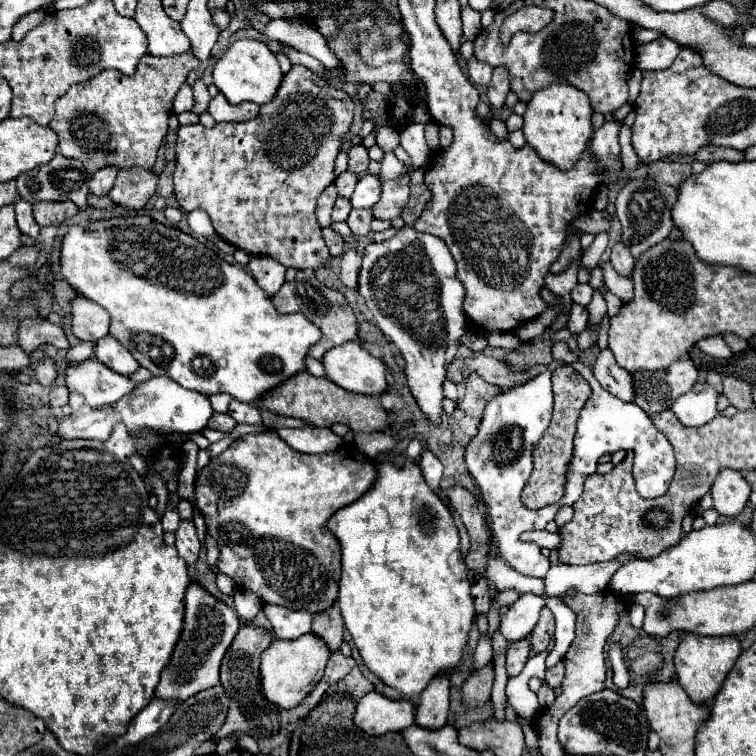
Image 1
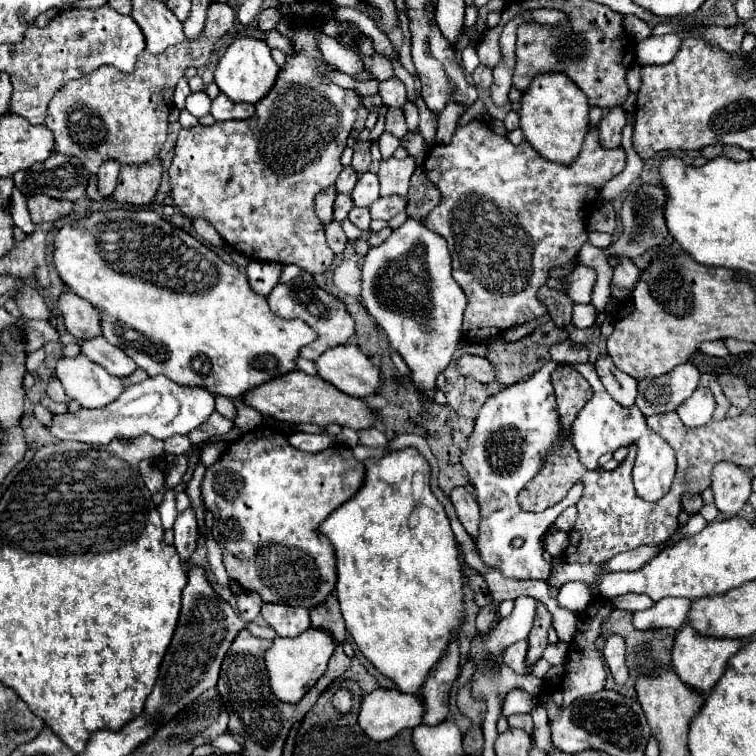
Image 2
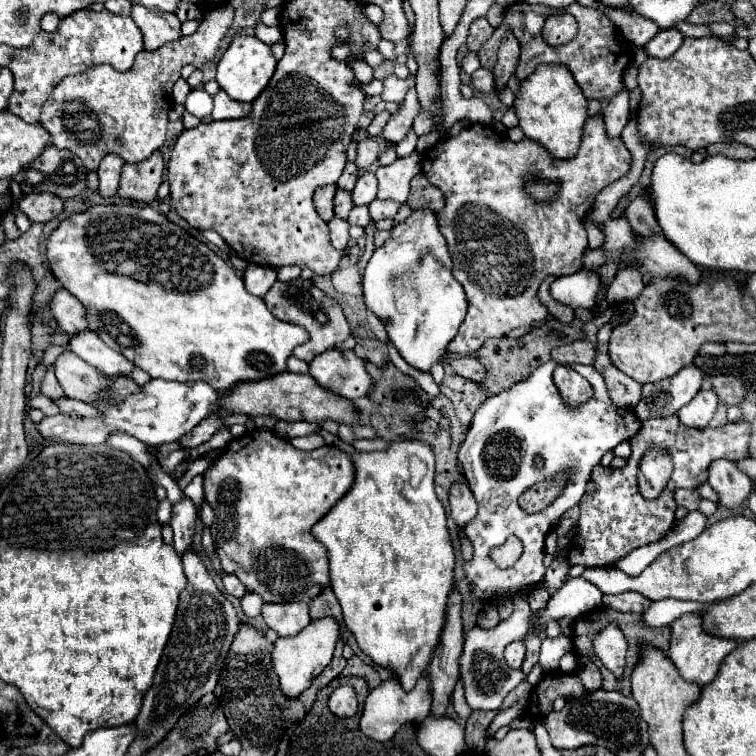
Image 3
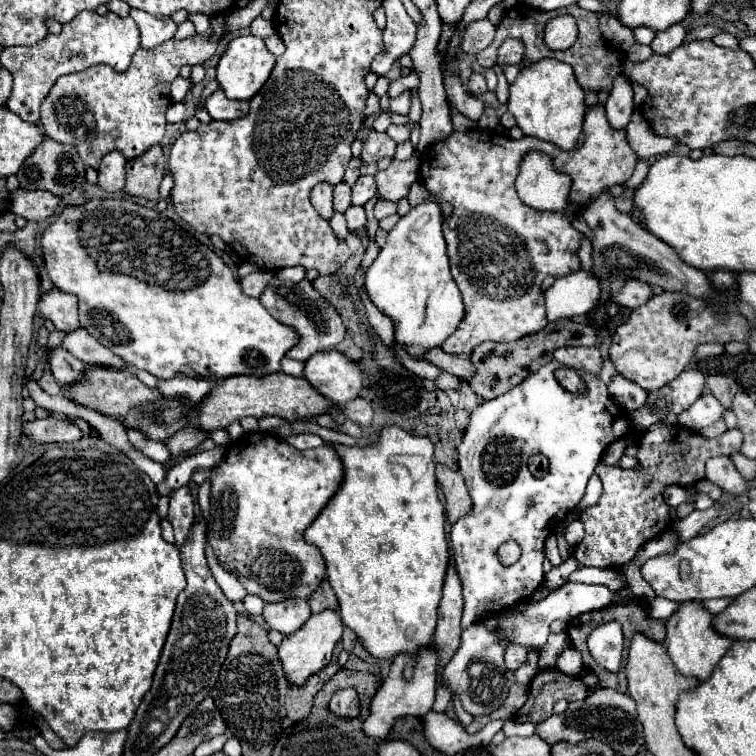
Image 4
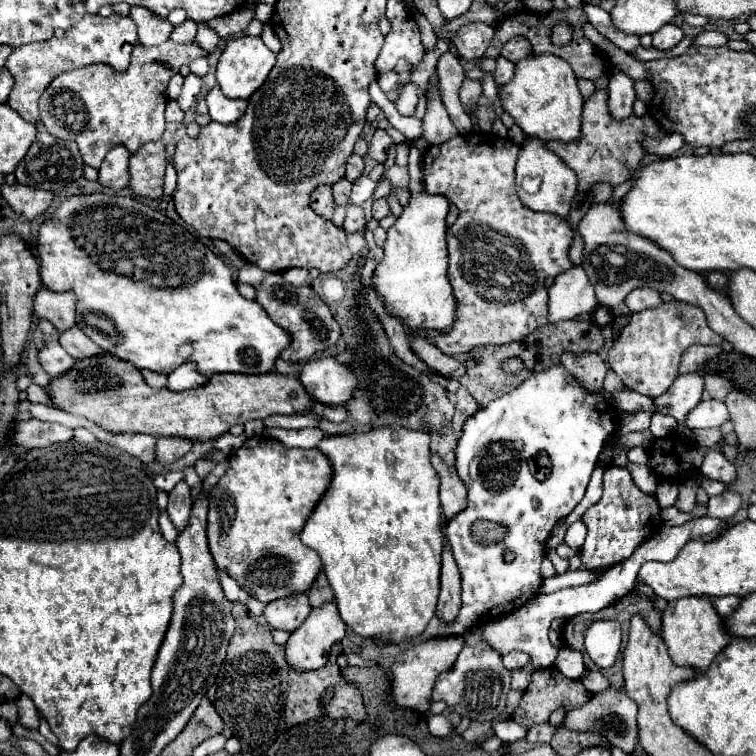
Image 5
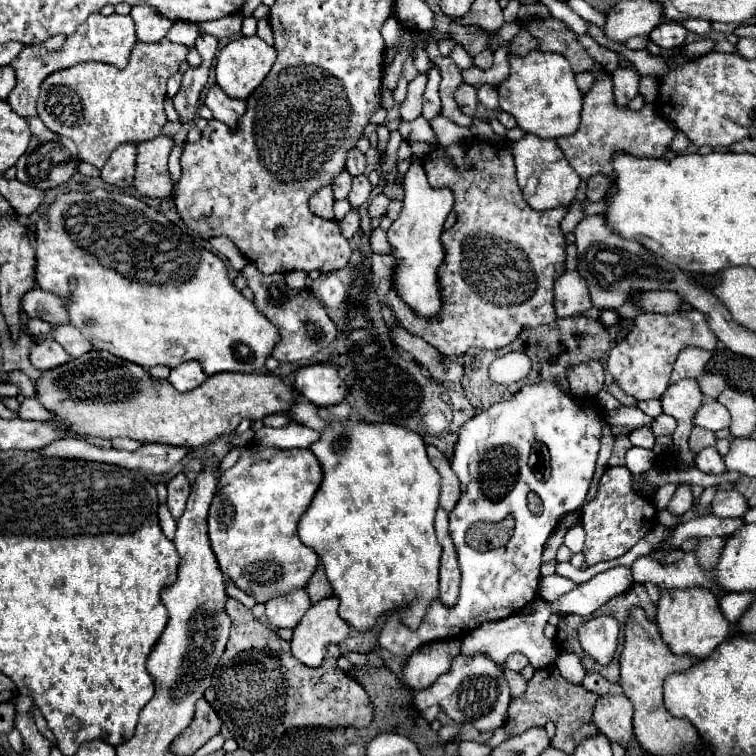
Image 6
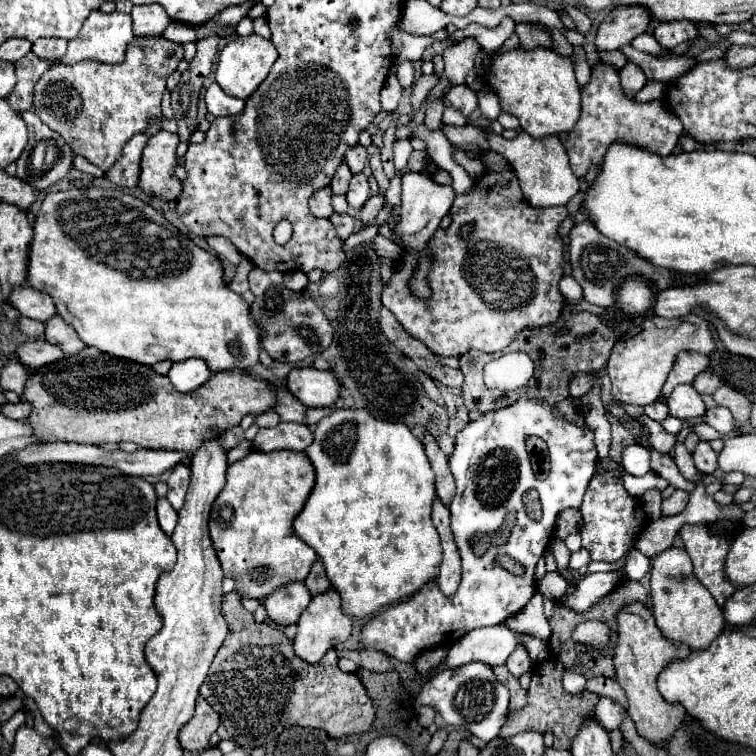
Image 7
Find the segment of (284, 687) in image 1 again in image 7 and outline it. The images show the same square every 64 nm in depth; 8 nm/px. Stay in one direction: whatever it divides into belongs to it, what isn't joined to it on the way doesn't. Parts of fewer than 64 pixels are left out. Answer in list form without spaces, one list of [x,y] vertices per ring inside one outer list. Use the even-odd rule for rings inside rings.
[[[328,588],[326,592],[314,596],[310,600],[308,608],[302,612],[302,616],[298,620],[298,634],[294,638],[294,652],[302,660],[306,660],[310,664],[316,664],[330,648],[348,640],[350,632],[352,632],[352,618],[348,614],[344,614],[340,594],[334,588]]]

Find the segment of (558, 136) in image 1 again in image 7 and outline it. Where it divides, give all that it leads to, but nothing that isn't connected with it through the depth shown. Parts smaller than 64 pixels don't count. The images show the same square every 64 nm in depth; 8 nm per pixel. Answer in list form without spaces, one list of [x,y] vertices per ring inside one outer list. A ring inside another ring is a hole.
[[[502,48],[490,52],[492,62],[486,74],[486,82],[498,94],[502,110],[516,116],[522,130],[534,138],[572,130],[580,116],[580,88],[574,78],[572,60],[552,52],[552,48],[500,50]]]

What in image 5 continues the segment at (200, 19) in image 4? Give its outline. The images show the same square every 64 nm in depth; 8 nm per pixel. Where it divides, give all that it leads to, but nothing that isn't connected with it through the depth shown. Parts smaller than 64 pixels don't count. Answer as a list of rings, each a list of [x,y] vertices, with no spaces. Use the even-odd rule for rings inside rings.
[[[198,24],[198,34],[196,34],[196,44],[206,52],[214,52],[214,48],[218,46],[218,36],[214,30],[210,30],[206,24]]]

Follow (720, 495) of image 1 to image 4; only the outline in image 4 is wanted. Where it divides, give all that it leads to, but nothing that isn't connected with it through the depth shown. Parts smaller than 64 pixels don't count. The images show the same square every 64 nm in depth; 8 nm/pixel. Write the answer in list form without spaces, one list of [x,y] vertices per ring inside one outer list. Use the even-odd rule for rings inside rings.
[[[712,456],[706,462],[706,478],[730,494],[740,494],[748,486],[728,456]]]

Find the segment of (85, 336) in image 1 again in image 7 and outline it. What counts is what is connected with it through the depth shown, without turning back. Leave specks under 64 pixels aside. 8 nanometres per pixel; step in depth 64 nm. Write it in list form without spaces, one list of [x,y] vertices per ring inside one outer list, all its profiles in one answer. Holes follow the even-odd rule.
[[[20,286],[20,288],[14,288],[10,292],[10,298],[8,302],[26,318],[34,318],[34,320],[48,320],[48,316],[54,316],[56,314],[56,306],[52,302],[52,298],[44,292],[38,292],[30,286]]]

